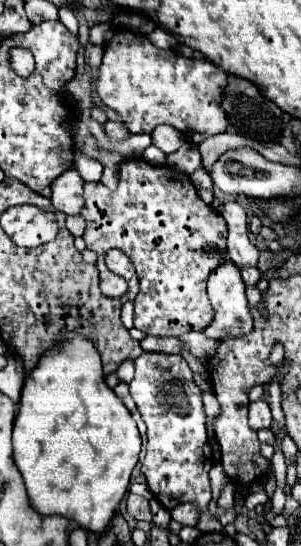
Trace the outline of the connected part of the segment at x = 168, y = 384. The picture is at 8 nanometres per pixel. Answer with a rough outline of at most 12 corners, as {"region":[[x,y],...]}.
{"region":[[143,352],[129,392],[141,472],[163,508],[211,502],[201,390],[179,354]]}

